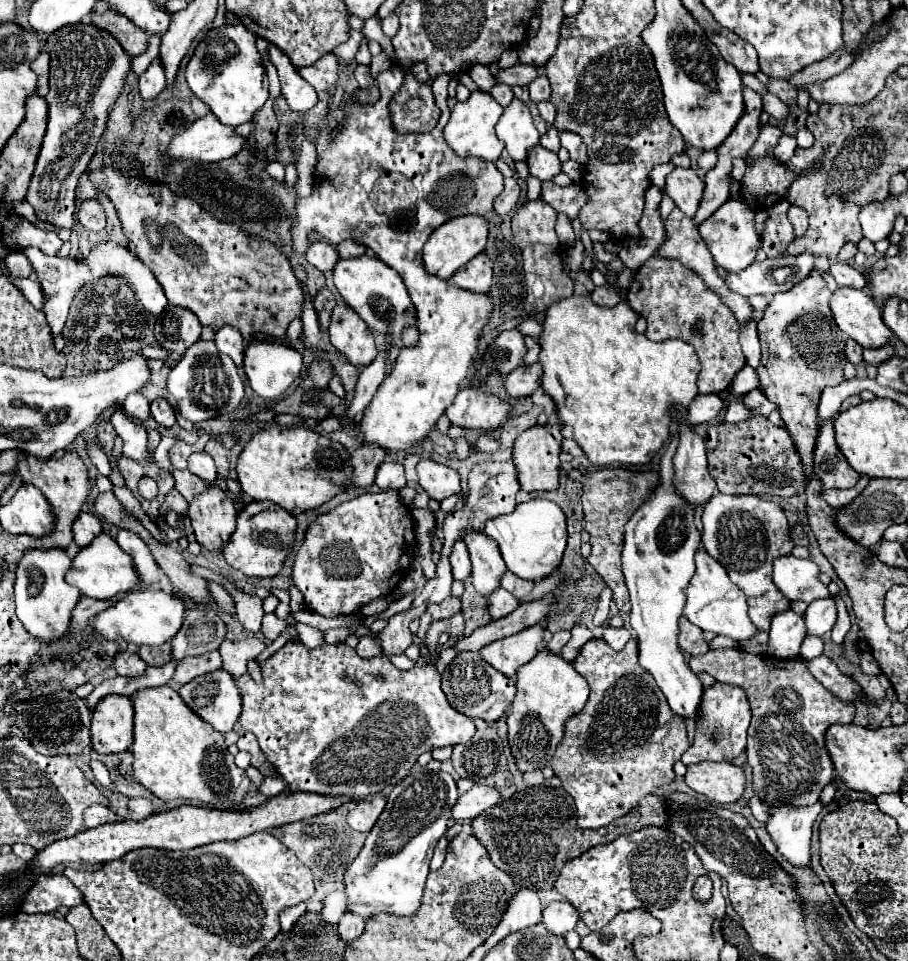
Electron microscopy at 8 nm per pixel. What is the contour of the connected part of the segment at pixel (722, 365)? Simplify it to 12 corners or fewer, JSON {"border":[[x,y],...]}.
{"border":[[652,255],[628,305],[648,339],[682,339],[700,393],[746,365],[734,313],[698,273]]}

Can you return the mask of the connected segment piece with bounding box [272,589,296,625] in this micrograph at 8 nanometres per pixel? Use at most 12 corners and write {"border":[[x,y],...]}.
{"border":[[274,589],[272,593],[280,599],[276,607],[276,617],[290,621],[296,621],[290,617],[290,597],[286,591]]}

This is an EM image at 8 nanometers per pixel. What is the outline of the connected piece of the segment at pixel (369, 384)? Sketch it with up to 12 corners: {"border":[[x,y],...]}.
{"border":[[380,353],[362,369],[354,399],[346,411],[358,421],[366,403],[384,381],[386,355]]}

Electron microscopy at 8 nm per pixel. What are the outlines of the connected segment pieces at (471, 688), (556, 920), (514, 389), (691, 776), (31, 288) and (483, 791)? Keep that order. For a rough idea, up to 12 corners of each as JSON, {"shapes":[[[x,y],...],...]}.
{"shapes":[[[462,651],[442,673],[448,703],[496,721],[516,687],[480,653]],[[566,901],[542,911],[542,923],[554,935],[566,935],[578,923],[578,911]],[[520,365],[504,379],[510,397],[532,395],[540,387],[542,365]],[[726,761],[688,765],[684,781],[716,803],[734,803],[744,771]],[[6,267],[4,273],[12,279],[26,299],[38,309],[44,309],[42,287],[34,277],[14,279]],[[474,785],[452,807],[454,821],[470,821],[498,805],[494,787]]]}

